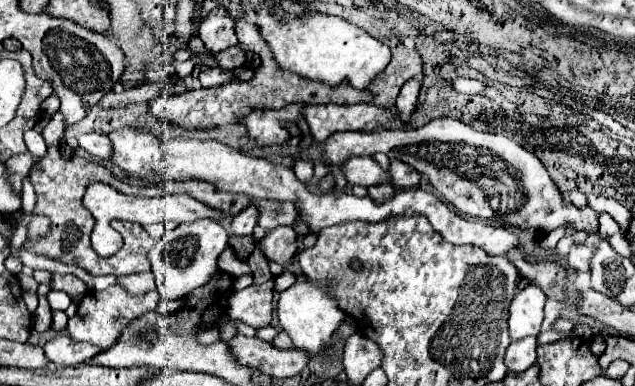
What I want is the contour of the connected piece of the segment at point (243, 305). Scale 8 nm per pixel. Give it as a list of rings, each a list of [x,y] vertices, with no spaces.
[[[270,263],[272,279],[262,285],[252,285],[242,291],[232,291],[228,301],[230,319],[240,319],[242,323],[260,329],[270,325],[272,319],[272,299],[274,299],[274,279],[284,271],[276,263]]]

